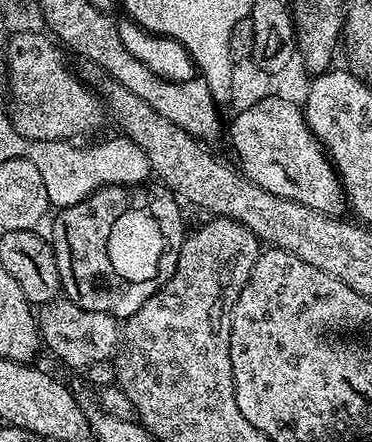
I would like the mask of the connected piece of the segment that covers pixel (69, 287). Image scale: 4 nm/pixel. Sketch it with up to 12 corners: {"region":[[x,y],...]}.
{"region":[[100,190],[59,208],[50,242],[82,309],[127,321],[158,293],[112,261]]}

